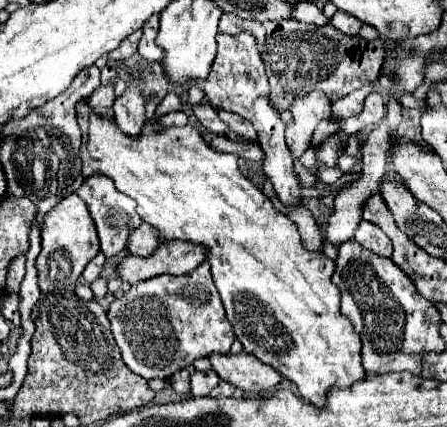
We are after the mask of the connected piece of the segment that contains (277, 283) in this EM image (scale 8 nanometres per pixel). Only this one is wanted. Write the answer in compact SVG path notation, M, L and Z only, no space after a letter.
M86 100L76 106L76 112L82 128L80 158L84 164L84 176L102 172L104 176L112 178L120 192L128 194L140 204L138 216L156 228L162 242L184 240L206 250L226 316L246 354L256 356L260 362L272 366L282 378L294 382L300 396L316 408L326 406L326 394L330 388L350 388L354 382L366 378L360 356L360 336L356 334L350 318L342 316L340 292L336 284L332 284L336 262L324 256L322 250L304 248L298 226L276 212L260 188L240 174L236 154L214 150L190 124L184 128L172 126L160 134L154 134L154 124L146 122L142 136L130 138L124 136L112 120L104 120L94 114L92 108L86 106Z

